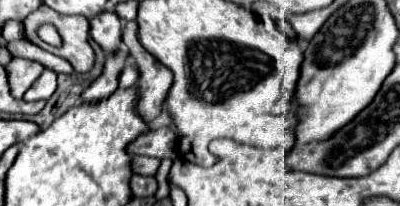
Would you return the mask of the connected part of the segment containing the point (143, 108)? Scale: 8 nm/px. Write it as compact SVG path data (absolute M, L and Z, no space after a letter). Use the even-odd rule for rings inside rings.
M126 21L122 29L122 41L130 49L130 57L134 59L136 67L140 69L138 79L138 113L150 123L154 117L162 113L168 89L172 85L172 71L164 67L158 59L154 59L138 41L138 27L136 21Z

